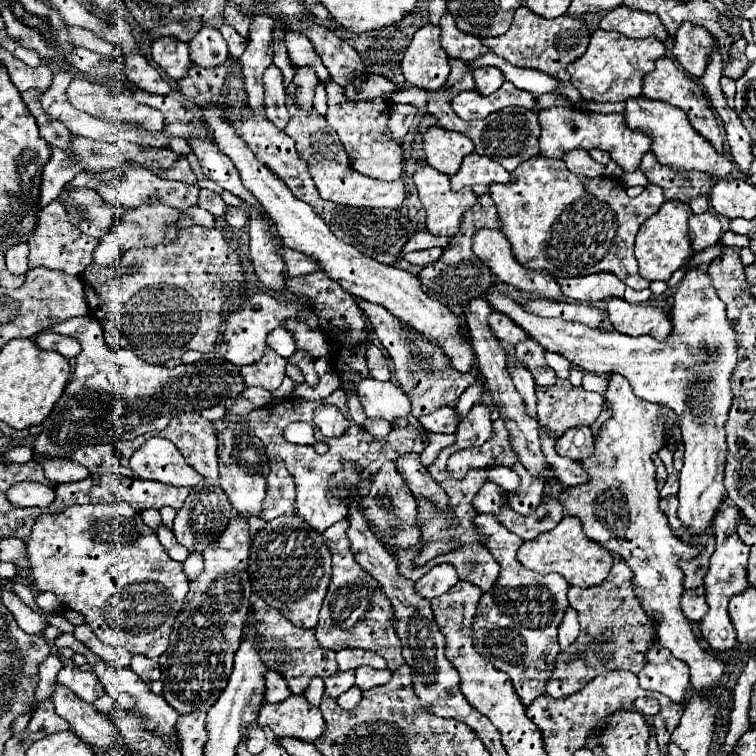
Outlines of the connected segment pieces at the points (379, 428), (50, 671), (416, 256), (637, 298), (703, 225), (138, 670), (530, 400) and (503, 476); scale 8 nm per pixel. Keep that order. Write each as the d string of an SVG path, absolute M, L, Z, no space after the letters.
M370 419L368 421L368 425L364 425L364 429L370 433L370 435L374 435L376 439L382 439L382 437L386 437L388 433L390 433L390 423L388 421L382 421L382 419Z
M48 655L46 661L40 665L40 681L36 687L36 703L46 701L52 695L54 683L56 683L56 673L62 669L62 661L56 655Z
M424 249L424 251L406 253L406 255L404 255L404 259L406 259L406 261L410 261L410 263L414 263L414 265L424 267L424 265L434 263L440 255L442 255L442 249Z
M626 289L626 301L628 303L642 303L642 301L648 301L652 297L650 289L644 289L644 291L634 291L634 289Z
M712 213L692 215L688 219L688 225L690 225L690 241L694 251L702 251L710 245L716 245L722 235L722 225L718 217Z
M134 655L130 661L132 671L150 687L150 691L160 693L162 691L162 679L160 679L160 667L156 659Z
M520 363L508 365L508 371L516 385L516 391L524 397L526 413L530 413L530 417L536 417L536 383L534 383L530 371L526 367L522 367Z
M492 467L492 469L488 469L488 479L498 483L500 487L504 487L510 493L514 493L514 489L518 489L518 485L520 485L520 477L518 477L518 473L514 473L512 467Z

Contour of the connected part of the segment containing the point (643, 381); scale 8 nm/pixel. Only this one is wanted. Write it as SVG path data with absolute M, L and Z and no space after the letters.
M698 267L686 271L674 294L672 333L664 341L650 335L630 337L618 331L600 331L580 323L530 315L516 301L496 293L486 295L486 299L496 311L522 325L522 329L544 349L564 355L572 365L590 373L622 373L630 381L636 397L668 405L676 413L684 443L678 517L692 533L702 533L710 527L720 501L726 497L722 483L726 461L724 421L732 405L730 373L736 367L736 335L726 319L726 305L718 299L710 277Z

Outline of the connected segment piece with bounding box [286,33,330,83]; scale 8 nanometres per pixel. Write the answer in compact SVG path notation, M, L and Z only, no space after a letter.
M286 33L286 47L288 47L288 57L294 67L310 67L318 75L320 83L330 81L328 69L322 67L322 61L318 61L318 55L314 53L312 43L304 35Z

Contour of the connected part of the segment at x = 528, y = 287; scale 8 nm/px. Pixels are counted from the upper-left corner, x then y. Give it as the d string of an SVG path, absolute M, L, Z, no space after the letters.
M480 229L474 237L474 243L472 243L472 251L476 253L476 257L490 267L490 271L498 277L498 281L502 283L510 283L522 291L530 291L530 293L538 293L546 299L556 299L560 301L562 299L562 289L558 289L558 281L554 275L550 273L542 273L542 271L530 271L526 269L524 265L520 265L512 253L512 247L510 247L510 241L506 239L506 235L500 231L500 229Z

